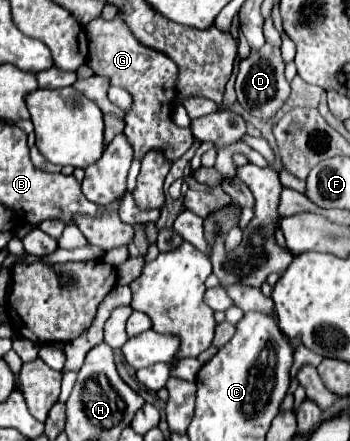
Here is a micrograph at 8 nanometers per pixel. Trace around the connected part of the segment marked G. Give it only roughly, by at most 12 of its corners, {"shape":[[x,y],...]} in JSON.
{"shape":[[119,16],[85,26],[89,66],[133,96],[135,158],[193,144],[171,120],[177,64]]}

